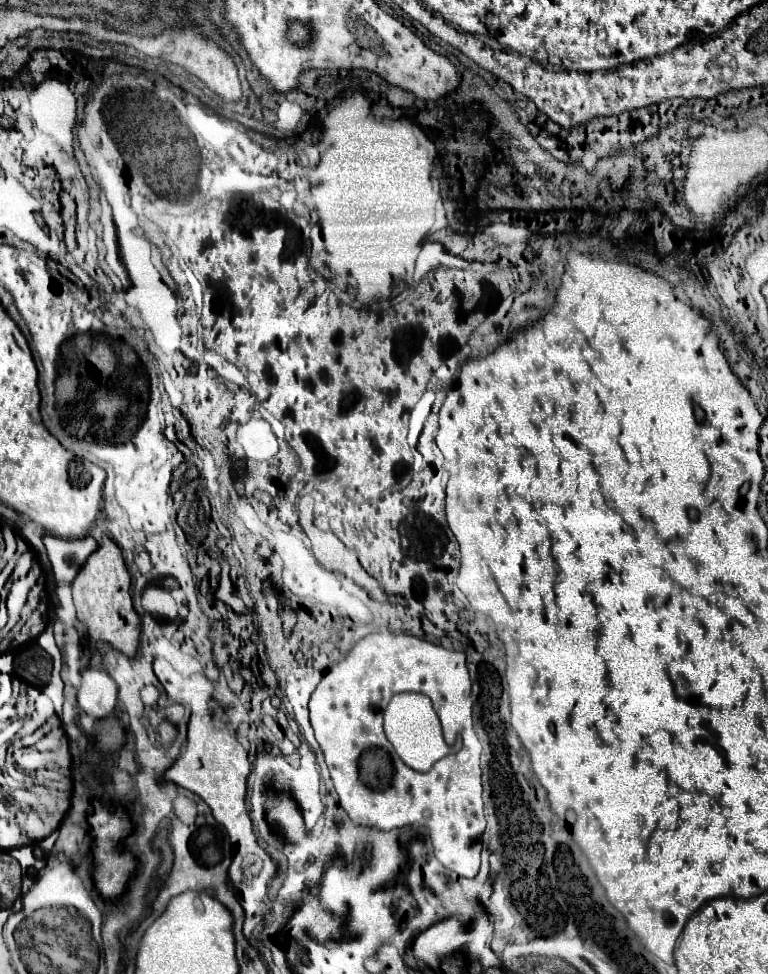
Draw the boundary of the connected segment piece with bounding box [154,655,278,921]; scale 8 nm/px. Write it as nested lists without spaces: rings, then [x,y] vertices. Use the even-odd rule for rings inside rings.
[[[184,655],[178,663],[168,661],[166,657],[154,659],[154,673],[164,685],[170,701],[178,701],[190,707],[190,723],[188,723],[188,745],[186,751],[176,759],[176,763],[166,771],[164,779],[174,781],[176,785],[200,795],[204,803],[212,809],[214,819],[226,827],[230,841],[236,847],[232,865],[230,865],[230,881],[238,889],[238,895],[246,911],[252,911],[258,919],[266,921],[266,915],[270,911],[270,903],[264,901],[264,895],[268,891],[270,881],[278,875],[276,861],[258,845],[252,821],[246,809],[246,779],[250,773],[248,755],[244,755],[242,745],[236,743],[236,735],[228,733],[220,721],[220,717],[214,715],[212,705],[212,683],[206,679],[202,667],[196,659],[190,659]],[[234,747],[234,749],[230,749]],[[244,895],[252,895],[244,899]]]

